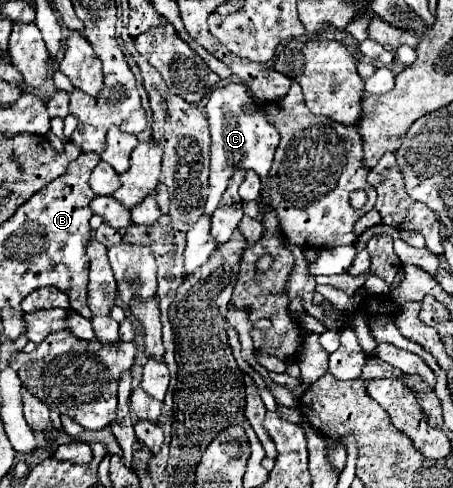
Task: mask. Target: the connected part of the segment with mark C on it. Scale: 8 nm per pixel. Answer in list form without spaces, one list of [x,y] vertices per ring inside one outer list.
[[[230,82],[222,88],[216,88],[210,94],[210,100],[206,104],[208,112],[208,124],[210,124],[210,134],[212,134],[212,160],[210,160],[210,186],[208,186],[208,200],[206,200],[206,216],[212,216],[224,190],[230,180],[230,176],[238,168],[248,168],[258,172],[262,183],[261,201],[264,204],[264,216],[262,216],[263,226],[276,232],[276,236],[282,236],[280,223],[276,212],[270,208],[270,184],[268,184],[268,172],[272,166],[274,152],[280,142],[280,134],[272,122],[266,118],[266,110],[260,106],[258,112],[244,112],[244,106],[248,104],[260,104],[260,100],[254,96],[252,88],[244,82]]]

